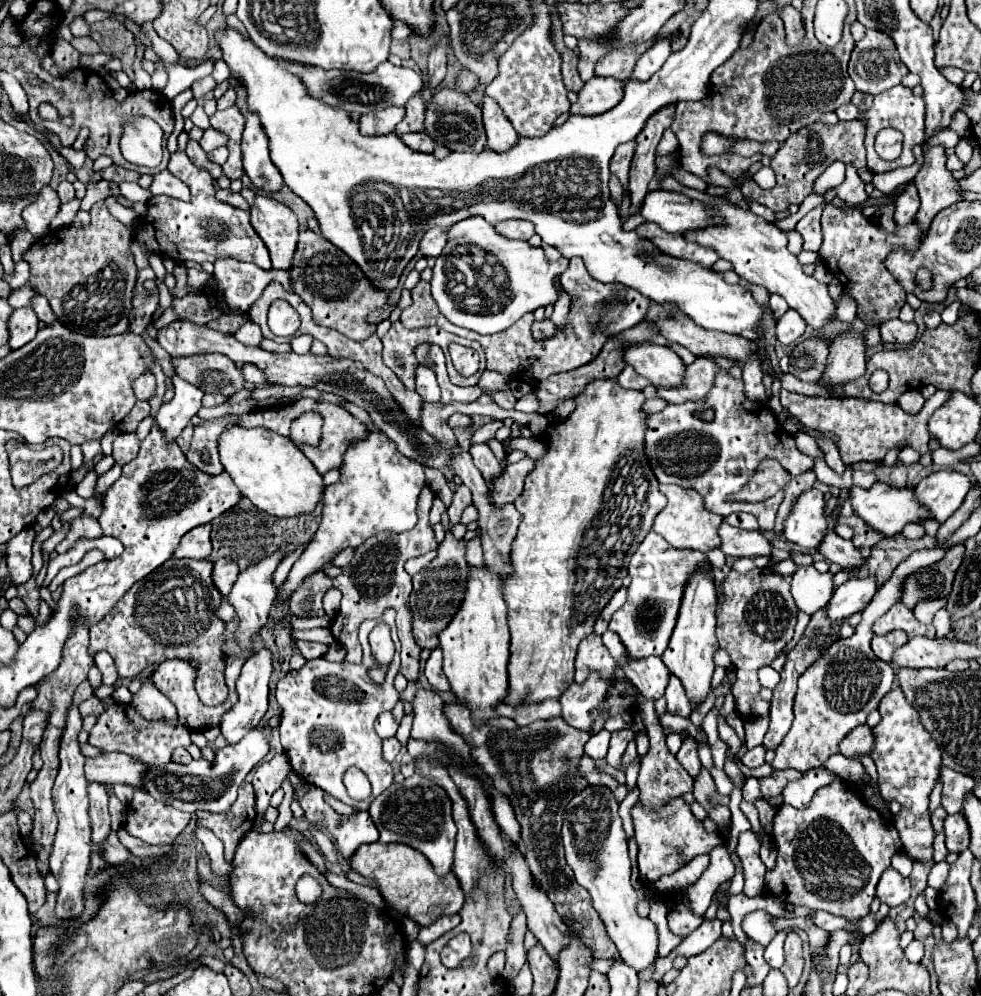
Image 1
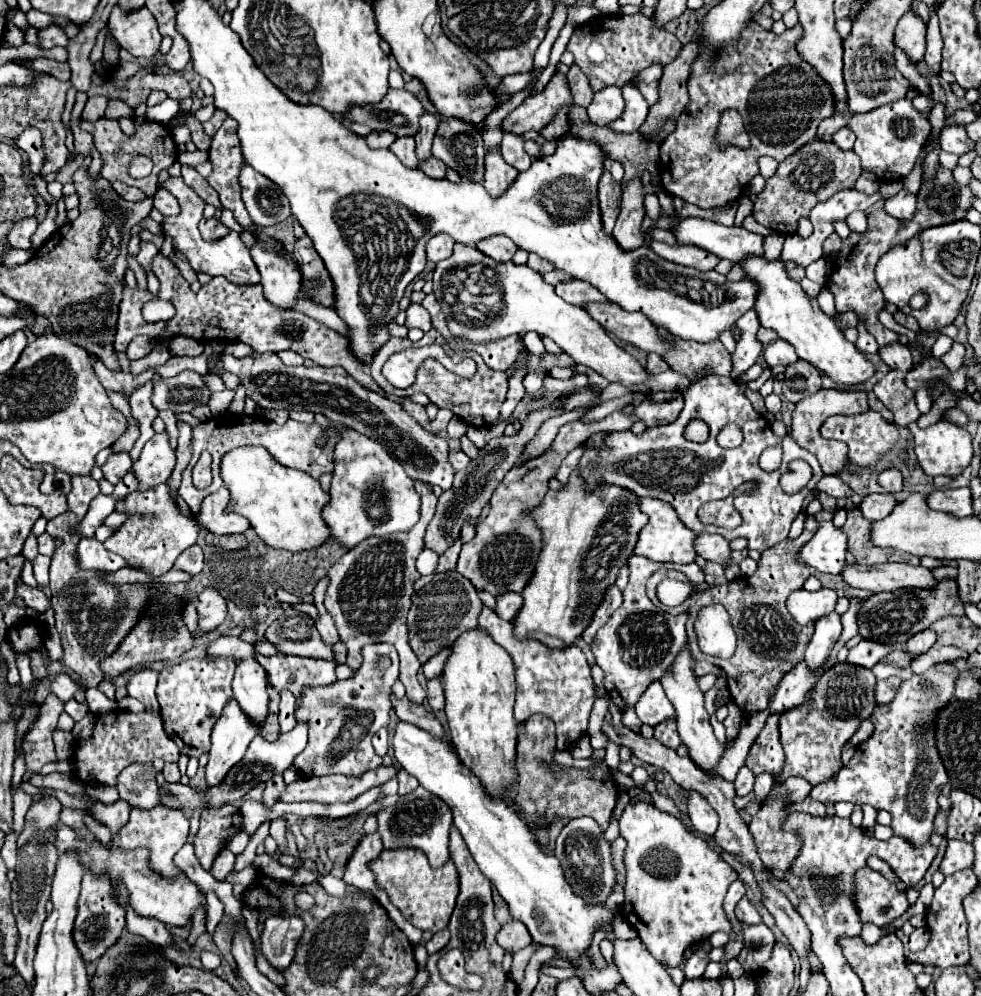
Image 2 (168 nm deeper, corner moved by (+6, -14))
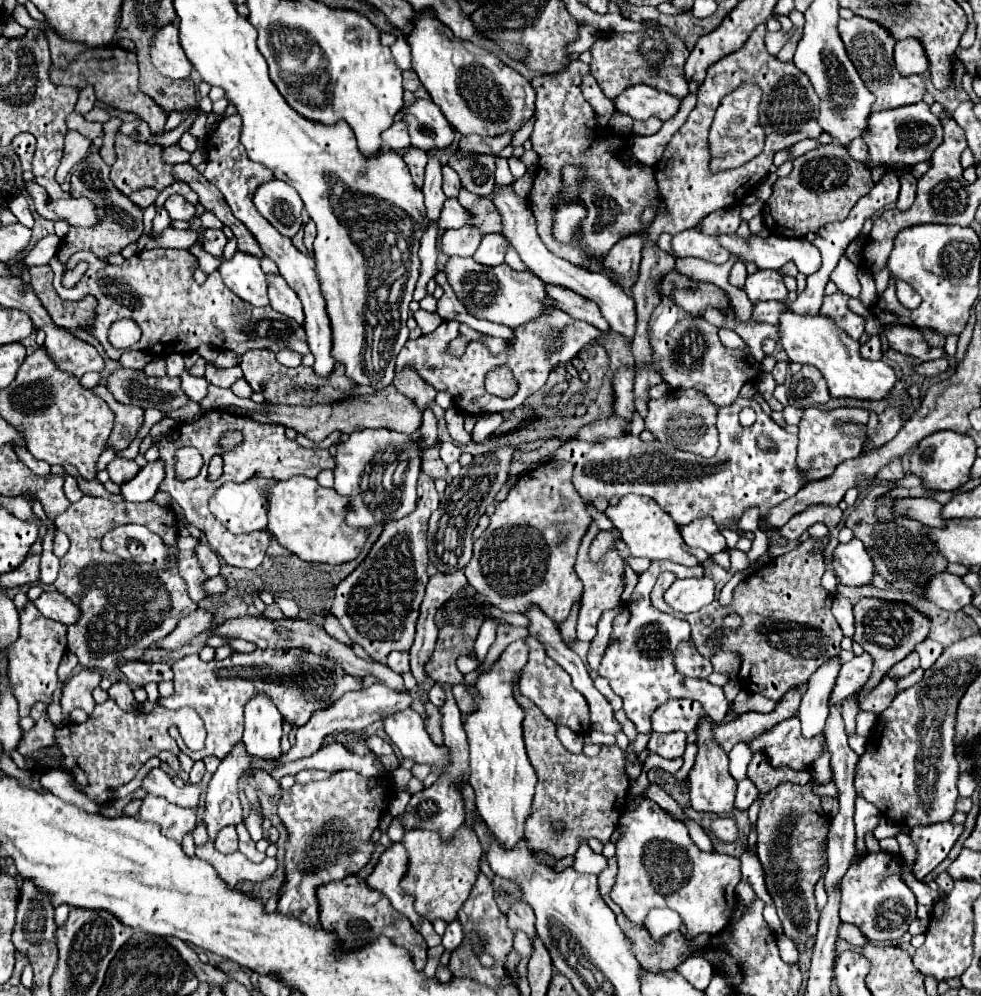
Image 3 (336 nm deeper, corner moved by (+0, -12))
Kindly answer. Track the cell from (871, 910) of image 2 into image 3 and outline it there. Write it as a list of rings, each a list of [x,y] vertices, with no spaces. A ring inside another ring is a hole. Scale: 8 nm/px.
[[[884,851],[868,853],[861,861],[854,862],[840,884],[842,904],[840,904],[840,920],[850,922],[870,940],[870,942],[892,942],[900,940],[910,922],[916,918],[916,896],[904,884],[902,872],[902,856]]]

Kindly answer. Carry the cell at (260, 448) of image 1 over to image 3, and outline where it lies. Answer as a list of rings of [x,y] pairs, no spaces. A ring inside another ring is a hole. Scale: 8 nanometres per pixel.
[[[292,476],[280,480],[266,490],[270,510],[268,510],[268,530],[274,538],[306,562],[326,562],[326,564],[346,564],[354,560],[368,538],[368,530],[350,528],[344,516],[350,508],[348,496],[338,494],[334,488],[322,488],[316,480],[306,476]]]

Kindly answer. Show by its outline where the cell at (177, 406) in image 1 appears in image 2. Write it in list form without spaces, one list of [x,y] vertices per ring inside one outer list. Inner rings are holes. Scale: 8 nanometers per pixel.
[[[168,432],[154,434],[146,442],[138,462],[132,466],[134,474],[140,480],[138,488],[144,490],[148,486],[166,482],[174,470],[174,464],[176,464],[176,456],[174,456],[174,448],[170,446]]]

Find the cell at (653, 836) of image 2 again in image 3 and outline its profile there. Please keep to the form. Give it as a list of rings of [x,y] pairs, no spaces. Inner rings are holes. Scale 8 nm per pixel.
[[[642,800],[632,812],[622,814],[622,820],[618,826],[624,830],[618,844],[616,844],[616,860],[618,860],[618,876],[614,882],[614,888],[610,892],[610,898],[622,908],[624,916],[632,920],[634,924],[642,924],[644,916],[652,908],[670,908],[676,910],[682,918],[682,922],[688,928],[686,938],[692,940],[698,934],[710,934],[716,936],[730,924],[730,912],[734,912],[736,906],[736,884],[742,880],[740,876],[740,860],[718,854],[718,852],[702,852],[692,842],[688,828],[682,822],[672,820],[658,804],[652,800]]]

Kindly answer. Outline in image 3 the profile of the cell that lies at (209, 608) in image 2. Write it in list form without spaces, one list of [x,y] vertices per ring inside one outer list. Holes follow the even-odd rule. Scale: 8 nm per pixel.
[[[196,610],[192,612],[190,616],[182,618],[178,622],[178,626],[170,632],[170,636],[166,636],[162,642],[158,642],[158,648],[164,648],[164,650],[176,650],[180,648],[182,644],[186,644],[190,638],[206,632],[212,628],[212,616],[210,612],[204,612],[204,610]]]

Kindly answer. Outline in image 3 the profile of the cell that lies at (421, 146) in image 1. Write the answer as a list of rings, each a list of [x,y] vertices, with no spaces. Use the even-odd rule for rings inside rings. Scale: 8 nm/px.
[[[442,166],[442,174],[444,174],[444,194],[446,194],[446,198],[458,198],[458,192],[460,192],[458,174],[450,166]]]

